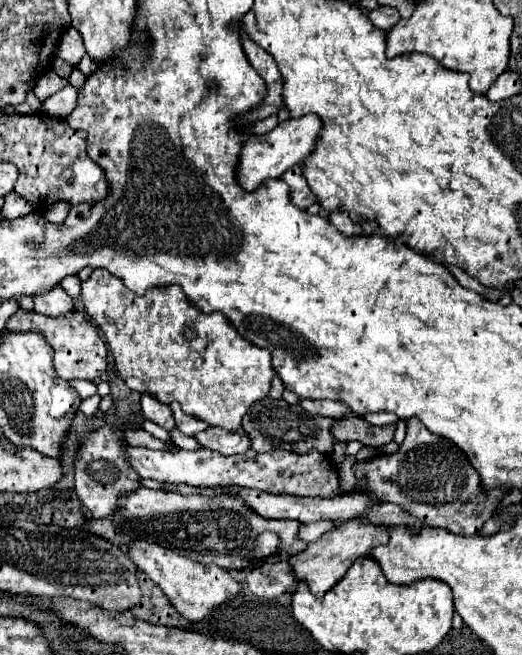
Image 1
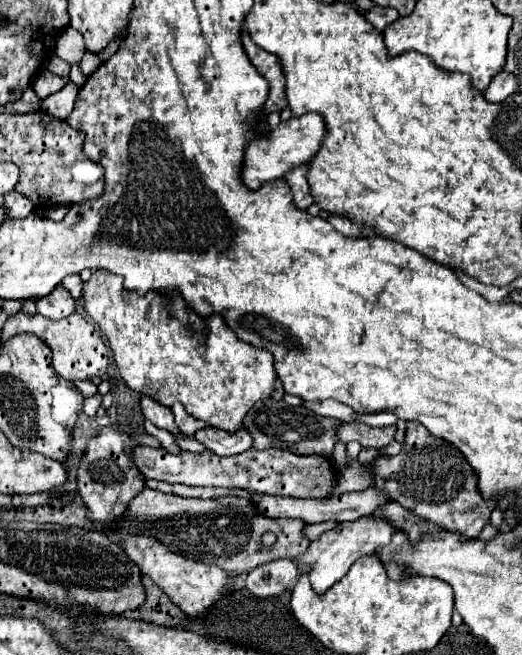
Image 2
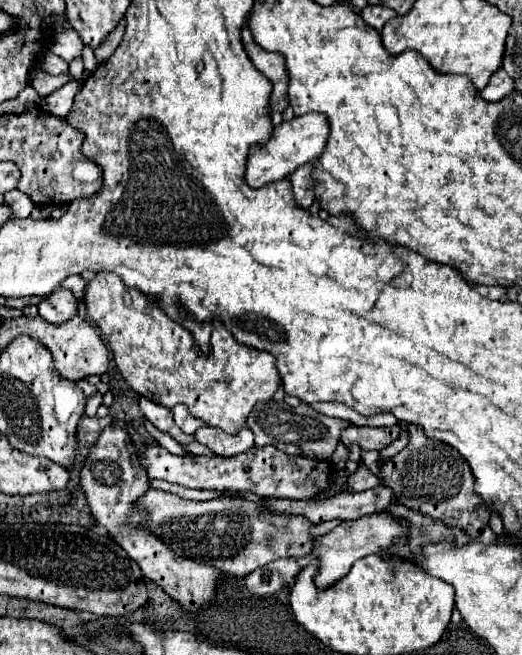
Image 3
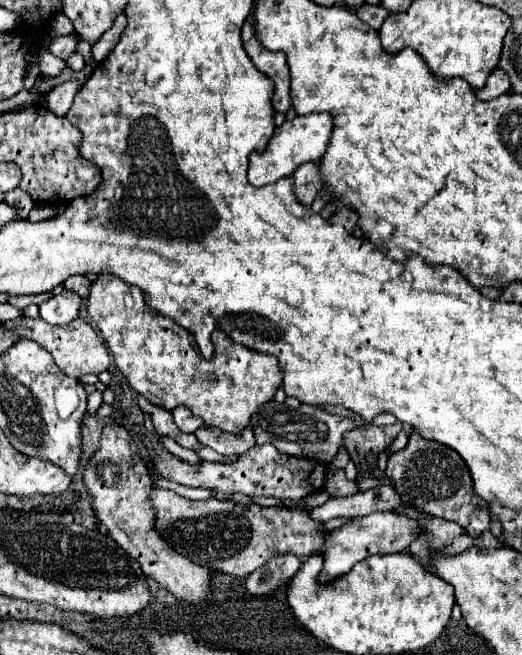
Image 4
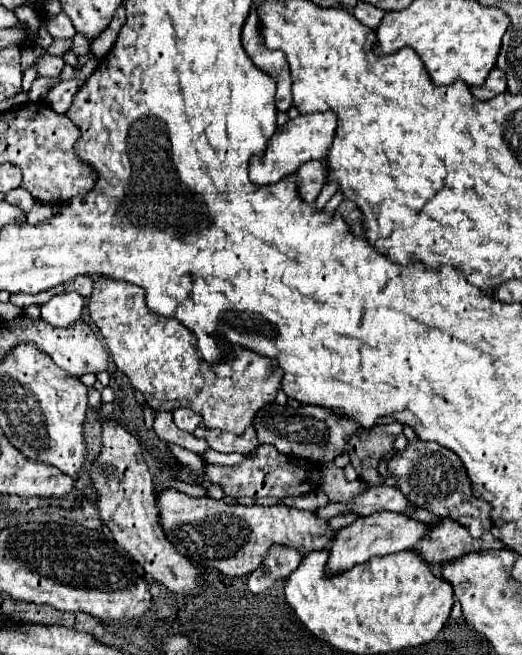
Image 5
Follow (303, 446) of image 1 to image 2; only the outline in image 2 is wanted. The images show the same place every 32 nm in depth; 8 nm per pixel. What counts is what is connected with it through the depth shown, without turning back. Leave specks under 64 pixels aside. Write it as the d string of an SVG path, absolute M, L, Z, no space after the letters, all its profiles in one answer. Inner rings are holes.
M260 400L256 402L250 412L244 418L244 428L252 434L254 438L254 448L256 450L266 450L266 448L282 448L294 454L320 454L320 456L330 456L334 450L336 440L336 428L338 420L318 416L304 406L288 406L284 400Z

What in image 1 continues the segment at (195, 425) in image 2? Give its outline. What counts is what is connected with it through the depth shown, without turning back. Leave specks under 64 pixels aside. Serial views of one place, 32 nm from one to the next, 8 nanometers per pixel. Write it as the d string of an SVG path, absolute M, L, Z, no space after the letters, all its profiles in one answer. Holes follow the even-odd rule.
M172 402L172 404L170 404L170 408L172 408L174 420L176 420L176 428L178 428L180 432L184 432L184 434L188 434L188 436L194 436L196 432L200 432L200 430L206 430L206 428L208 428L208 424L206 424L204 420L196 418L196 416L188 416L188 414L184 414L184 412L182 412L182 408L180 408L180 404Z

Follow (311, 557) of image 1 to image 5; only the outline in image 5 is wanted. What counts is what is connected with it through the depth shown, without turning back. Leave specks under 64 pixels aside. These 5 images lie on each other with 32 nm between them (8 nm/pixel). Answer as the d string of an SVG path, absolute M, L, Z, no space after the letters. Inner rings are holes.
M376 512L364 518L358 518L356 522L352 522L350 526L340 528L334 534L332 544L326 548L328 550L328 564L326 564L326 572L330 576L334 574L342 574L350 568L354 568L356 564L362 564L366 560L370 560L372 556L386 556L386 554L394 554L394 552L402 552L402 550L410 550L416 540L420 540L424 534L428 532L428 526L408 518L404 514L396 514L396 512Z

